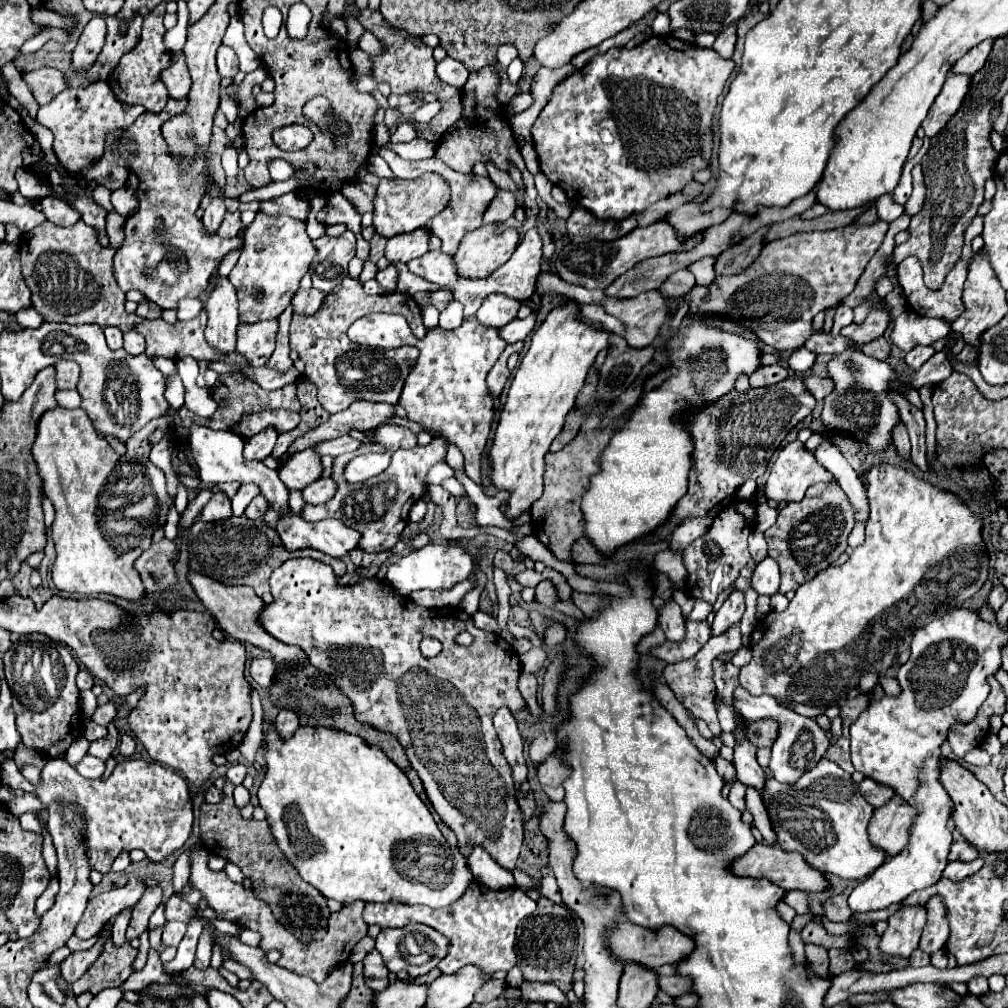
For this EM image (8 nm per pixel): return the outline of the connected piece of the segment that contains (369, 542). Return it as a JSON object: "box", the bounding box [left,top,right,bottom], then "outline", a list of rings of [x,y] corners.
{"box":[304,437,448,553],"outline":[[[434,437],[428,445],[424,447],[414,447],[414,449],[398,449],[392,455],[390,467],[380,473],[378,477],[374,477],[374,481],[366,481],[366,483],[356,483],[356,485],[348,485],[342,477],[338,483],[338,489],[334,493],[332,499],[328,499],[326,503],[320,505],[304,505],[304,519],[306,521],[320,521],[324,517],[334,517],[340,519],[344,525],[356,529],[362,533],[360,539],[360,549],[364,549],[366,553],[380,553],[380,551],[388,551],[396,545],[398,535],[402,533],[402,529],[408,525],[408,513],[410,507],[424,497],[426,487],[428,487],[428,471],[436,465],[436,463],[446,463],[446,453],[448,453],[448,441]]]}

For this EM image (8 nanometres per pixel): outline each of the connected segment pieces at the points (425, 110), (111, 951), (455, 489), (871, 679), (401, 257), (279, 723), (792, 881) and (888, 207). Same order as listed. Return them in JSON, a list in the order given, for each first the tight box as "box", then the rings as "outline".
[{"box":[402,101,442,123],"outline":[[[435,101],[432,103],[425,104],[424,107],[421,107],[416,113],[412,115],[402,115],[402,120],[414,119],[417,122],[428,123],[442,108],[440,101]]]},{"box":[72,941,136,995],"outline":[[[108,941],[104,945],[102,955],[74,983],[72,991],[76,995],[84,991],[90,991],[96,995],[106,987],[120,987],[130,977],[134,959],[136,959],[136,951],[134,947],[130,947],[130,943],[124,943],[122,947],[114,947],[112,941]]]},{"box":[442,477,468,497],"outline":[[[450,477],[450,479],[446,479],[444,483],[442,483],[454,497],[468,497],[466,495],[466,489],[464,489],[464,485],[456,479],[456,477]]]},{"box":[858,673,878,695],"outline":[[[866,673],[866,675],[860,679],[858,691],[860,691],[862,695],[868,695],[868,693],[872,693],[872,689],[874,689],[876,681],[878,681],[878,675],[876,675],[876,673]]]},{"box":[386,227,432,263],"outline":[[[426,227],[416,229],[408,235],[394,235],[392,239],[388,239],[386,257],[390,261],[402,261],[402,263],[406,263],[414,257],[420,257],[428,251],[430,235],[432,235],[432,231]]]},{"box":[276,709,298,737],"outline":[[[280,709],[278,717],[276,717],[276,729],[280,733],[280,737],[290,737],[296,729],[298,729],[298,719],[296,713],[288,711],[288,709]]]},{"box":[730,843,828,891],"outline":[[[756,843],[748,853],[734,859],[730,869],[736,871],[736,875],[748,875],[754,879],[768,879],[786,891],[794,891],[794,889],[798,889],[798,891],[824,891],[828,887],[824,875],[820,871],[816,871],[814,867],[806,865],[800,853],[782,851],[778,845]]]},{"box":[876,193,904,223],"outline":[[[890,193],[882,195],[882,197],[876,201],[876,209],[878,209],[878,217],[880,217],[882,221],[886,221],[886,223],[892,223],[892,221],[898,219],[898,217],[902,215],[902,211],[904,211],[904,207],[898,205],[898,203],[892,199]]]}]

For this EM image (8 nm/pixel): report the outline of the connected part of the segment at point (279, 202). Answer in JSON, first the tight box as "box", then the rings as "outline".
{"box":[260,193,310,221],"outline":[[[286,193],[278,199],[262,201],[260,211],[264,211],[266,215],[290,215],[304,221],[310,213],[310,205],[302,193]]]}

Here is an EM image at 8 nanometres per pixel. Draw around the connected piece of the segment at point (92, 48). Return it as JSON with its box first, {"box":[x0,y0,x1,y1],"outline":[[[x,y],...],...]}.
{"box":[72,17,106,67],"outline":[[[94,17],[82,31],[80,35],[80,41],[72,53],[72,61],[74,61],[74,67],[88,67],[96,55],[100,53],[102,45],[104,45],[104,35],[106,35],[106,23],[102,17]]]}

